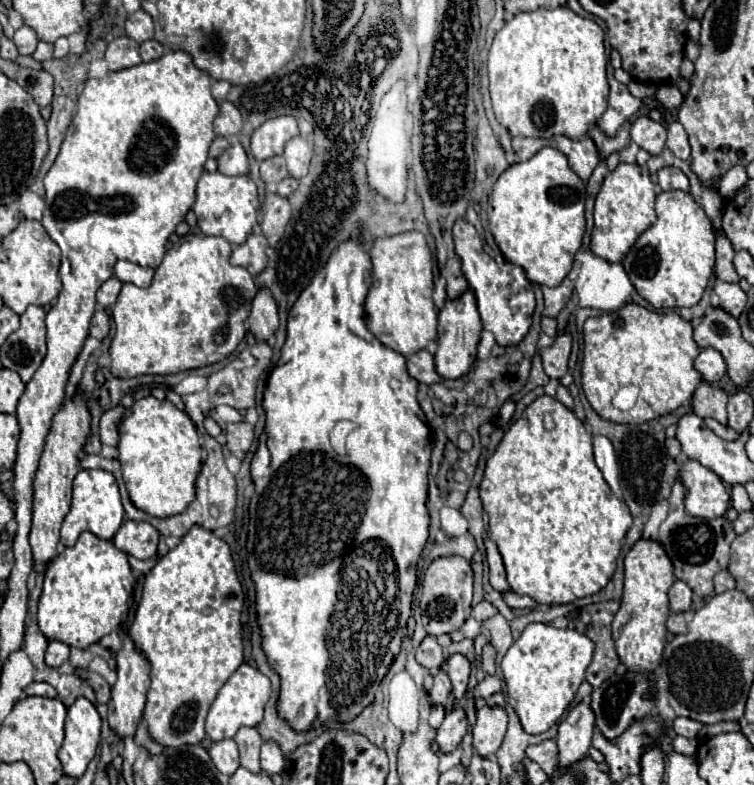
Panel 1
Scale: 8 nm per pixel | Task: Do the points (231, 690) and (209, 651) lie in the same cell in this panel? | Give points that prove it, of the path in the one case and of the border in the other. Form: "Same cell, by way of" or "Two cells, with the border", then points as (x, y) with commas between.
Two cells, with the border (207, 739), (205, 722), (218, 691), (228, 680), (228, 677), (247, 661)

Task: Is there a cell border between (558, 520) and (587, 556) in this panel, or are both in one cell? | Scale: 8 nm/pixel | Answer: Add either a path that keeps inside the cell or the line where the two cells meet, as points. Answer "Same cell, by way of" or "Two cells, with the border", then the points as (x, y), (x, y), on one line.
Same cell, by way of (555, 531), (559, 538), (586, 554)

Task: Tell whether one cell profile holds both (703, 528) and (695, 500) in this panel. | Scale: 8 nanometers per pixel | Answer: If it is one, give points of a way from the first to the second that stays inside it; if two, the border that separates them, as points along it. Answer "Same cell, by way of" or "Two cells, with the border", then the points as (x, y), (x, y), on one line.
Two cells, with the border (679, 478), (681, 484), (684, 484), (684, 487), (686, 487), (684, 505), (688, 515), (701, 517), (702, 519), (717, 519), (718, 517), (725, 516)

